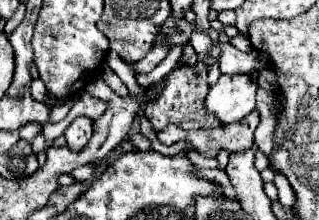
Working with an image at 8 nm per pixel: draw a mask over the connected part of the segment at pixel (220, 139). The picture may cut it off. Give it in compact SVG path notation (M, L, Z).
M254 110L242 120L232 124L222 125L222 128L200 128L190 130L188 140L194 150L206 158L216 158L220 150L238 152L246 150L254 144L254 130L260 124L260 114Z

